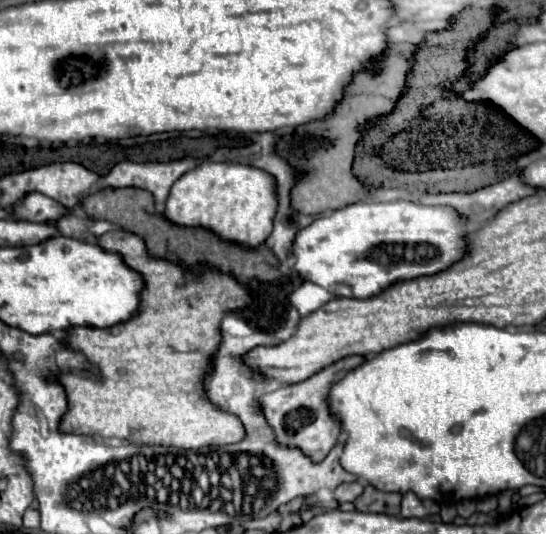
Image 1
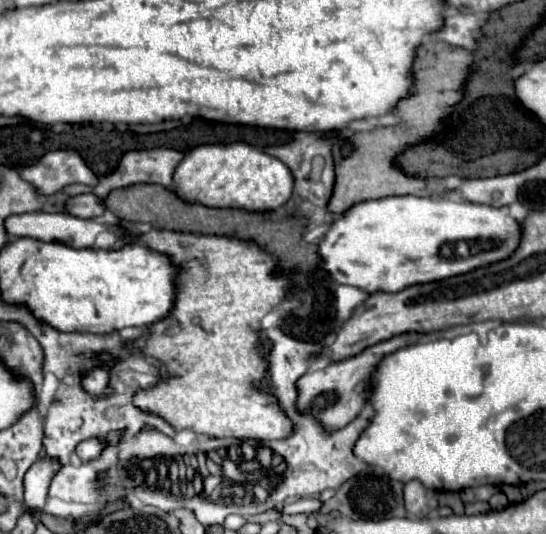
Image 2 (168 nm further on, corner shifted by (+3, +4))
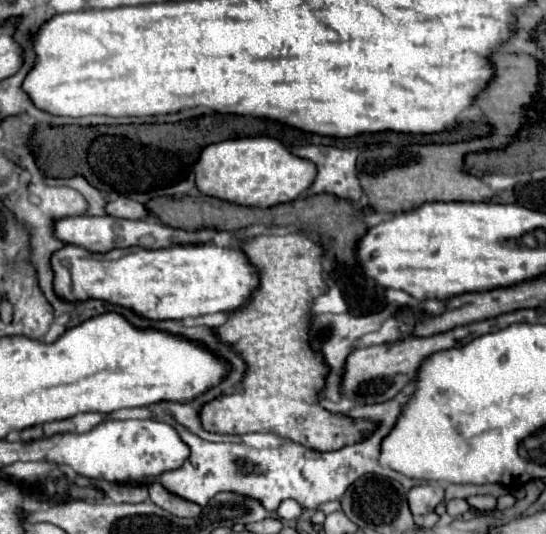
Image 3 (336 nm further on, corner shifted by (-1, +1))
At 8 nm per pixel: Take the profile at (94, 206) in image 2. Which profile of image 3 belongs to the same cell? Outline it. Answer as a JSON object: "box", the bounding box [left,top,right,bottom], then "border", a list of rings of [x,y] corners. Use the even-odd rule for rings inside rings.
{"box":[105,197,151,219],"border":[[[119,197],[117,201],[107,203],[105,209],[111,217],[123,217],[123,219],[149,219],[151,217],[149,209],[143,203],[133,201],[129,197]]]}

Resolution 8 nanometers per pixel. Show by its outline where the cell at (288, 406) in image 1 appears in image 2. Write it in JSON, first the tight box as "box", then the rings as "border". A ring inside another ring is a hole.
{"box":[295,332,421,432],"border":[[[409,332],[409,334],[401,334],[401,336],[395,336],[391,340],[385,340],[385,342],[379,342],[371,348],[365,348],[363,352],[359,352],[357,356],[351,356],[343,362],[331,362],[331,364],[325,364],[323,368],[315,370],[315,372],[309,372],[309,374],[303,374],[297,382],[295,382],[295,388],[297,388],[297,402],[295,402],[295,408],[297,412],[301,414],[309,414],[327,430],[327,432],[335,432],[335,430],[341,430],[343,426],[347,426],[359,412],[361,408],[365,406],[367,402],[367,380],[369,380],[369,374],[371,370],[375,368],[375,364],[379,362],[379,358],[383,358],[385,354],[391,354],[411,342],[417,342],[421,338],[421,334],[415,334],[415,332]]]}

